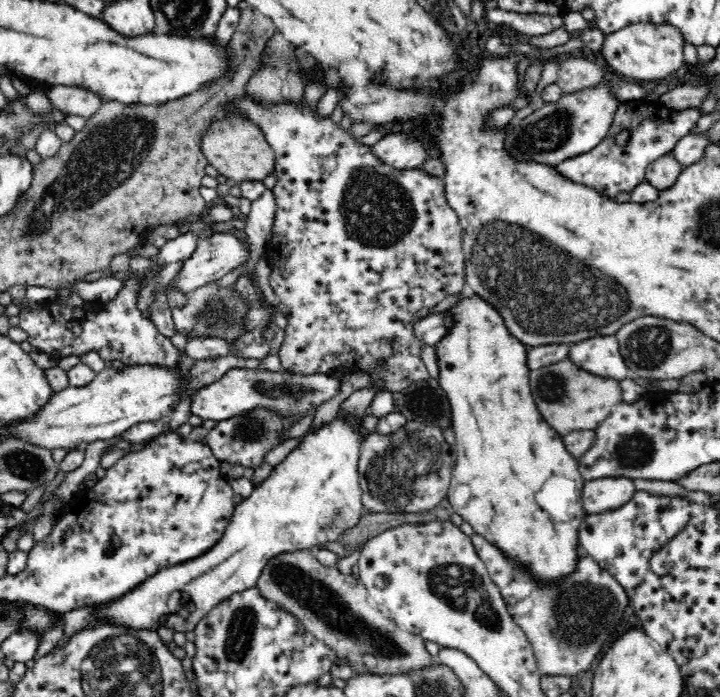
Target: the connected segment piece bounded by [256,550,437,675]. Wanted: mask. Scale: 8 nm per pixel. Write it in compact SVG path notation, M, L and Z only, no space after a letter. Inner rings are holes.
M298 550L270 558L256 587L264 598L296 615L310 634L334 650L338 658L346 659L353 672L400 674L437 663L426 651L422 637L400 628L369 602L362 581L340 573L336 566L324 566L308 552ZM364 656L374 656L376 662L368 666Z

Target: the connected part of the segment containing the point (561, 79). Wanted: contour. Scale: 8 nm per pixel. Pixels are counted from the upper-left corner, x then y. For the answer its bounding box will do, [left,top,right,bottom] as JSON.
[557,57,605,94]

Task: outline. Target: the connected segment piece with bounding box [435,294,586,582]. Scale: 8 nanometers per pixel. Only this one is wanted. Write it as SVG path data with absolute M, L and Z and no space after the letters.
M477 294L459 300L452 308L446 310L446 313L452 315L452 326L450 326L448 334L438 344L435 344L435 349L438 359L438 380L450 402L452 428L456 438L453 449L457 458L452 469L447 499L452 505L454 513L460 515L464 522L474 529L476 534L483 536L488 542L497 546L510 560L519 562L536 580L539 580L539 582L562 580L576 570L576 564L578 564L578 558L581 554L578 544L578 531L586 516L582 506L582 486L586 480L582 478L577 460L566 449L563 435L558 434L540 415L536 402L532 399L532 391L530 391L529 372L531 370L527 365L527 347L510 334L500 313Z

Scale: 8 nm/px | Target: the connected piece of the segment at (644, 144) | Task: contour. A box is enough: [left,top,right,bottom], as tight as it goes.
[555,98,702,199]

